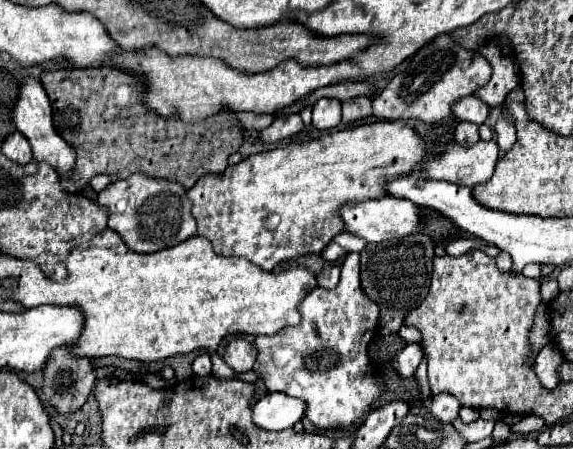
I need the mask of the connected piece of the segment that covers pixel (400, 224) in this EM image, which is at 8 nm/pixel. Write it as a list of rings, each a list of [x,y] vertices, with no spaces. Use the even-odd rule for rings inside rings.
[[[383,197],[383,199],[371,199],[357,205],[345,205],[341,209],[341,217],[345,221],[345,227],[349,233],[363,237],[369,243],[387,241],[391,237],[407,237],[413,233],[423,233],[425,223],[419,217],[419,207],[413,201],[405,201],[401,197]]]

